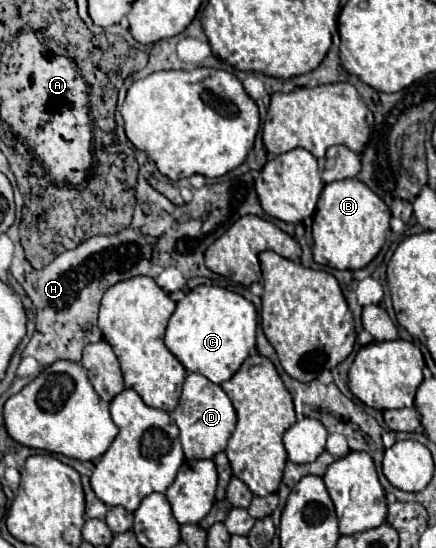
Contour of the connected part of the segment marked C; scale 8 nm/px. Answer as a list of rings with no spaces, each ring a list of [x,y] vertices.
[[[200,285],[176,303],[164,343],[186,371],[202,373],[212,383],[220,385],[240,369],[250,349],[256,345],[256,323],[256,307],[248,299],[224,287]]]

